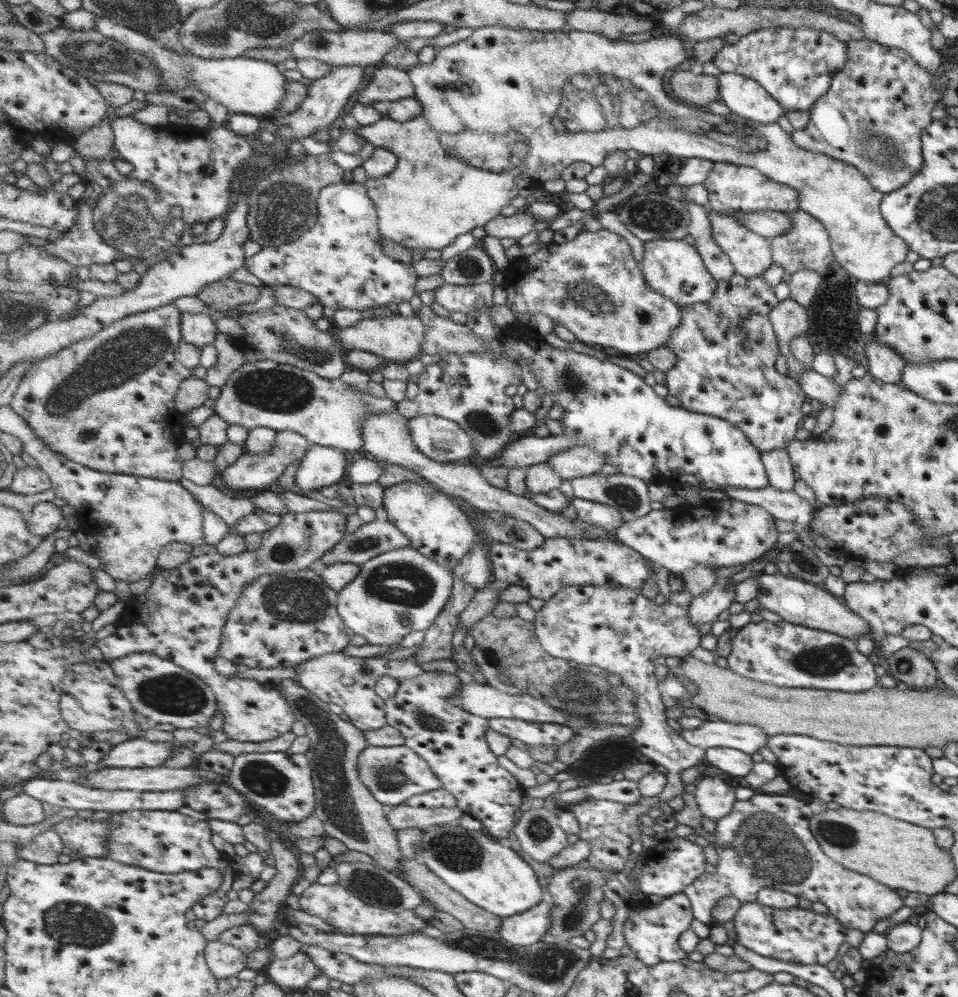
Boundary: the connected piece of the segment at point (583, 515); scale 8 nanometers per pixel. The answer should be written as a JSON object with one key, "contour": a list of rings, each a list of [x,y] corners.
{"contour":[[[576,497],[571,500],[577,507],[578,518],[589,524],[599,525],[605,530],[616,531],[625,521],[625,517],[618,508]]]}

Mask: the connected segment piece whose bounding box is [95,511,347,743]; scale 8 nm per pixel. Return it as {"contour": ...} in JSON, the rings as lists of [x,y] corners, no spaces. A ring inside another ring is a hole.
{"contour":[[[339,511],[289,512],[282,515],[279,526],[262,534],[263,542],[257,551],[231,557],[223,556],[217,552],[217,547],[211,545],[194,547],[193,555],[187,563],[175,569],[158,569],[150,577],[150,587],[144,593],[134,595],[133,598],[125,601],[125,608],[116,623],[115,634],[102,638],[95,645],[103,652],[103,658],[106,660],[115,660],[136,652],[147,652],[172,660],[187,672],[201,677],[201,680],[204,680],[215,693],[218,709],[224,715],[222,732],[229,739],[258,743],[279,738],[293,730],[296,716],[293,714],[292,706],[282,696],[281,691],[271,683],[261,683],[247,678],[224,677],[216,669],[216,658],[220,654],[224,628],[230,612],[236,607],[240,594],[250,582],[264,574],[289,573],[312,568],[347,536],[345,532],[347,532],[347,516]]]}

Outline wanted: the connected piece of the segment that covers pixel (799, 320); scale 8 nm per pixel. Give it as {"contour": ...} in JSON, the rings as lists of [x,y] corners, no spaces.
{"contour":[[[789,298],[779,301],[768,312],[768,320],[772,323],[772,329],[777,339],[778,354],[789,356],[790,340],[808,330],[806,307],[797,304]]]}

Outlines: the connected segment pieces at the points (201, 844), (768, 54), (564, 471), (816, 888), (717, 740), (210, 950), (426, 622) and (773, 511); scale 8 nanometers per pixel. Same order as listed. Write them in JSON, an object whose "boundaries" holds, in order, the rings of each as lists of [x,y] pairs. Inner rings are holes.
{"boundaries":[[[[158,810],[158,811],[129,811],[124,813],[115,813],[108,818],[110,822],[110,834],[108,834],[108,849],[110,850],[105,857],[112,858],[113,860],[121,860],[123,864],[137,864],[141,868],[149,869],[150,871],[179,874],[185,871],[199,871],[202,868],[218,868],[225,877],[222,887],[217,892],[212,892],[197,904],[193,906],[193,913],[197,919],[211,922],[215,918],[223,915],[225,905],[227,905],[227,892],[233,886],[233,878],[235,878],[236,869],[230,863],[231,858],[223,852],[219,852],[213,842],[211,842],[211,835],[214,833],[210,824],[207,821],[195,820],[187,814],[181,814],[178,811],[172,810]]],[[[763,28],[740,36],[735,44],[724,43],[711,62],[721,73],[755,80],[784,111],[808,111],[827,92],[831,78],[843,66],[846,45],[828,32],[812,28]]],[[[574,445],[549,459],[551,468],[556,471],[561,480],[571,481],[601,472],[607,460],[599,456],[595,450],[583,445]]],[[[754,793],[747,800],[736,800],[731,810],[715,823],[712,842],[719,860],[715,872],[697,879],[685,896],[691,901],[696,921],[710,925],[712,908],[725,896],[743,902],[755,902],[761,887],[785,889],[793,896],[825,905],[829,915],[845,929],[869,933],[881,919],[901,909],[902,899],[895,889],[879,884],[869,876],[853,872],[823,854],[808,829],[812,815],[808,802],[790,794]]],[[[705,721],[696,729],[683,729],[683,738],[695,746],[707,750],[713,747],[725,747],[753,754],[767,742],[767,735],[757,726],[750,724],[731,724],[723,721]]],[[[208,942],[206,961],[217,979],[237,976],[247,969],[247,956],[239,948],[220,942]]],[[[413,547],[397,548],[385,552],[361,565],[361,573],[352,583],[339,593],[338,612],[345,624],[354,634],[363,636],[368,644],[389,646],[399,644],[401,640],[415,631],[425,631],[436,622],[436,618],[444,611],[448,600],[455,589],[455,578],[452,571],[443,568],[435,560],[423,556]]],[[[723,488],[721,491],[728,499],[755,504],[764,508],[774,519],[793,522],[796,529],[805,528],[813,518],[816,502],[809,503],[792,491],[771,488],[741,490],[741,488]]]]}

